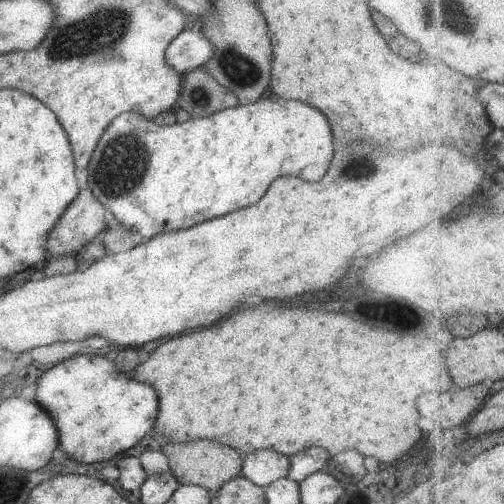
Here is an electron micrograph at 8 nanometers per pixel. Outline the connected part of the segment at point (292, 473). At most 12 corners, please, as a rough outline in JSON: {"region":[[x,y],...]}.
{"region":[[304,448],[288,457],[287,477],[298,484],[324,470],[330,454]]}

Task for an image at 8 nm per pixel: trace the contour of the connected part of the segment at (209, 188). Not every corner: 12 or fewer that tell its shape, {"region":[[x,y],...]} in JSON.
{"region":[[319,110],[119,113],[87,188],[145,240],[319,180]]}

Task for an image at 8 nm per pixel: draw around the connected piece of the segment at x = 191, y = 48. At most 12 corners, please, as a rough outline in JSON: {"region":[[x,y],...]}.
{"region":[[188,25],[165,47],[164,62],[183,76],[201,68],[210,41]]}

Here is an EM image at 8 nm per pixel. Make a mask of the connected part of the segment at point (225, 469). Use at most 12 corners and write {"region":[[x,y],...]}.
{"region":[[209,439],[165,443],[181,485],[207,492],[240,475],[233,448]]}

